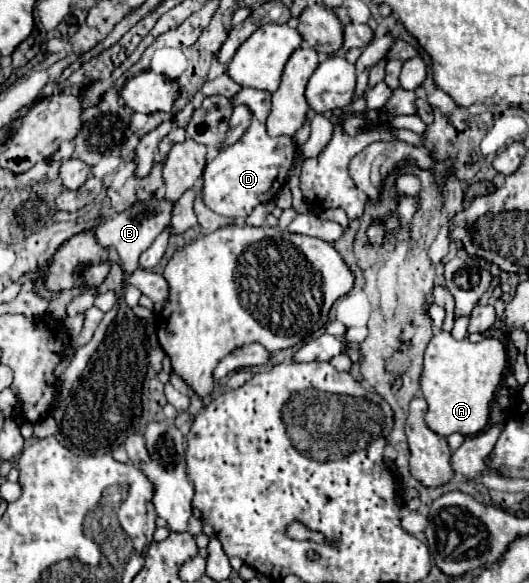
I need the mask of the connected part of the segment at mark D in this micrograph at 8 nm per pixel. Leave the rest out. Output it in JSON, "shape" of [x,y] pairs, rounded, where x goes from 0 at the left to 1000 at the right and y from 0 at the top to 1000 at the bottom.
{"shape":[[[454,153],[439,166],[439,180],[465,180],[476,190],[476,211],[469,225],[435,252],[416,259],[386,290],[386,348],[423,372],[469,372],[491,348],[514,345],[541,314],[541,300],[560,269],[560,249],[552,235],[510,235],[503,228],[503,201],[510,190],[510,160],[491,153]]]}

